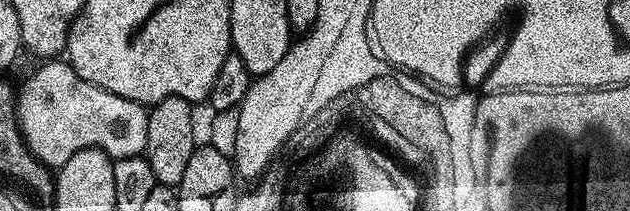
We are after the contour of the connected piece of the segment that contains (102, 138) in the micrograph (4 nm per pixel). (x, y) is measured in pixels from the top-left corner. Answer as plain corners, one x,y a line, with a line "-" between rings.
59,59
42,62
38,69
27,78
16,92
16,107
18,110
18,126
26,140
30,153
51,170
57,170
76,154
85,148
98,148
114,160
141,156
146,151
148,138
148,112
143,105
135,100
124,98
120,94
112,94
76,74
76,70
68,62
59,63

